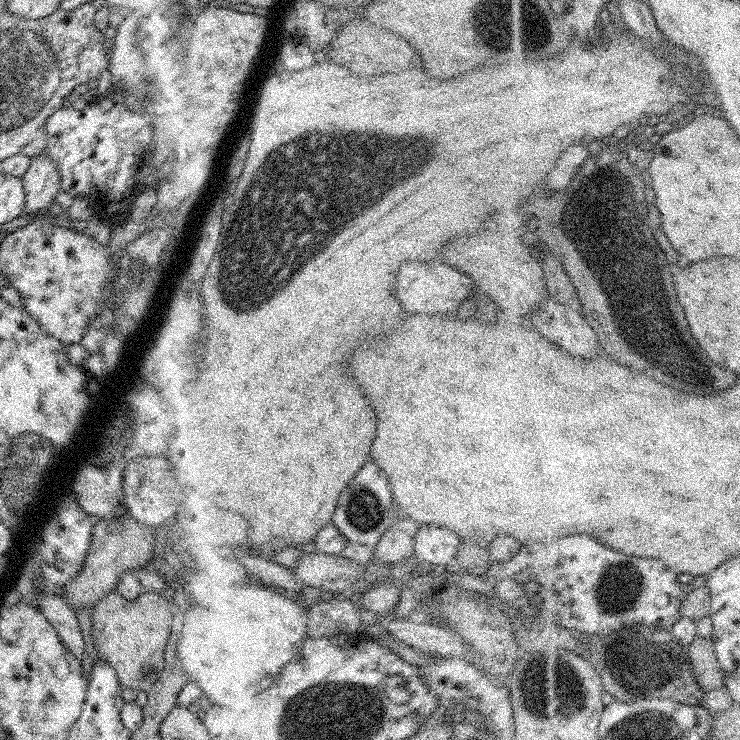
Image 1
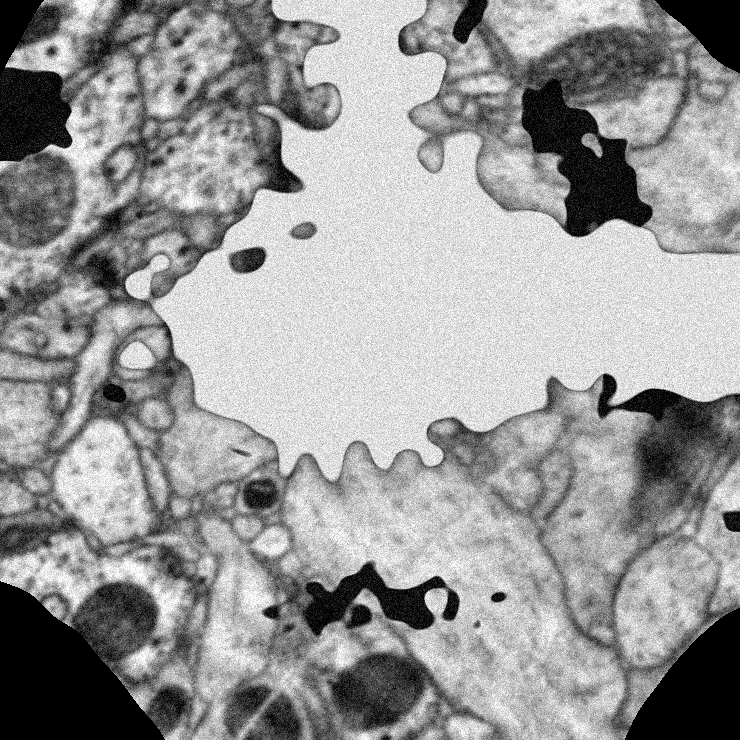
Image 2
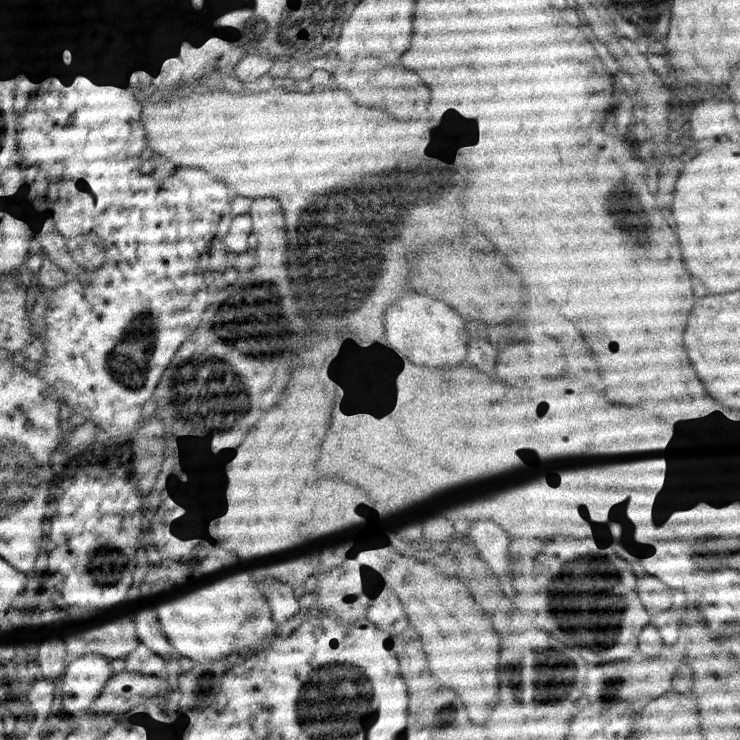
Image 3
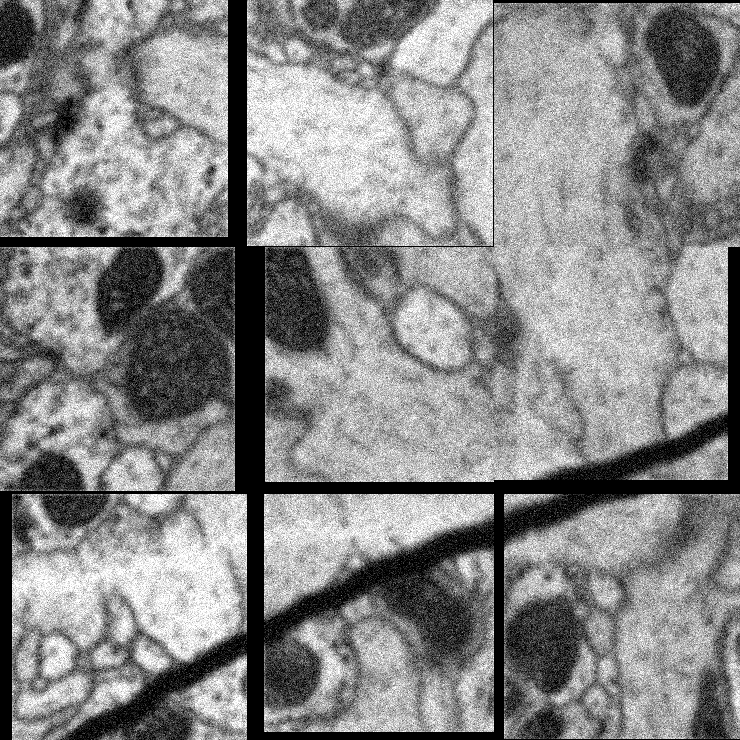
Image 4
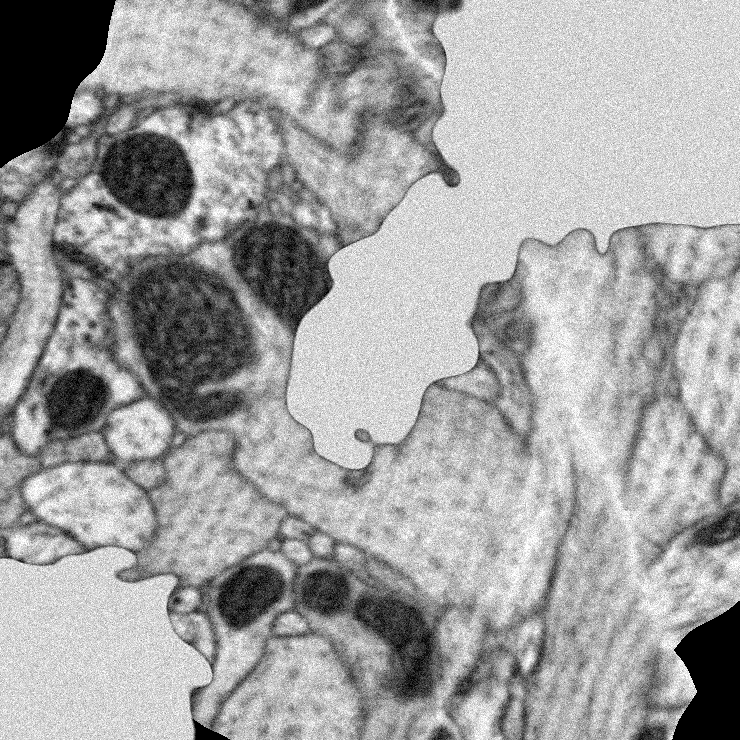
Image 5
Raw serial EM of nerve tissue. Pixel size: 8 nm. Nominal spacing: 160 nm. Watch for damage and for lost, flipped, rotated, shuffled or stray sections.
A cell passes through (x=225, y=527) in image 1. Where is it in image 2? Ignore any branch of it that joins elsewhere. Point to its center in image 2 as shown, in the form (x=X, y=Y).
(x=155, y=414)

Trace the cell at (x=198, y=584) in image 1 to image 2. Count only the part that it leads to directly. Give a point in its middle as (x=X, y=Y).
(x=159, y=490)

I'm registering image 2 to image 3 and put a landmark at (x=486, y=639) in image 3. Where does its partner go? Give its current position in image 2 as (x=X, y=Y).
(x=253, y=661)

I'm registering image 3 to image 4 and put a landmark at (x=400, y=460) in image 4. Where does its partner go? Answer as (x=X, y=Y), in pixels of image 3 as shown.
(x=402, y=467)

